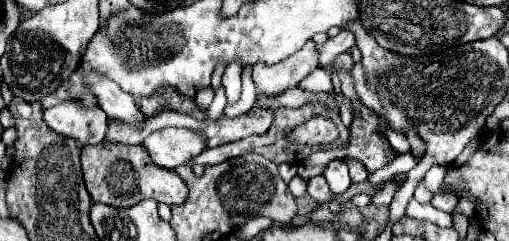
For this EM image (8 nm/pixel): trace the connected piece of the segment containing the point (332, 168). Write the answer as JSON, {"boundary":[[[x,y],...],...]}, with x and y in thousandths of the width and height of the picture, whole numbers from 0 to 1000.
{"boundary":[[[652,668],[633,718],[652,784],[652,801],[676,801],[688,776],[688,726],[684,726],[684,685],[676,668]]]}

